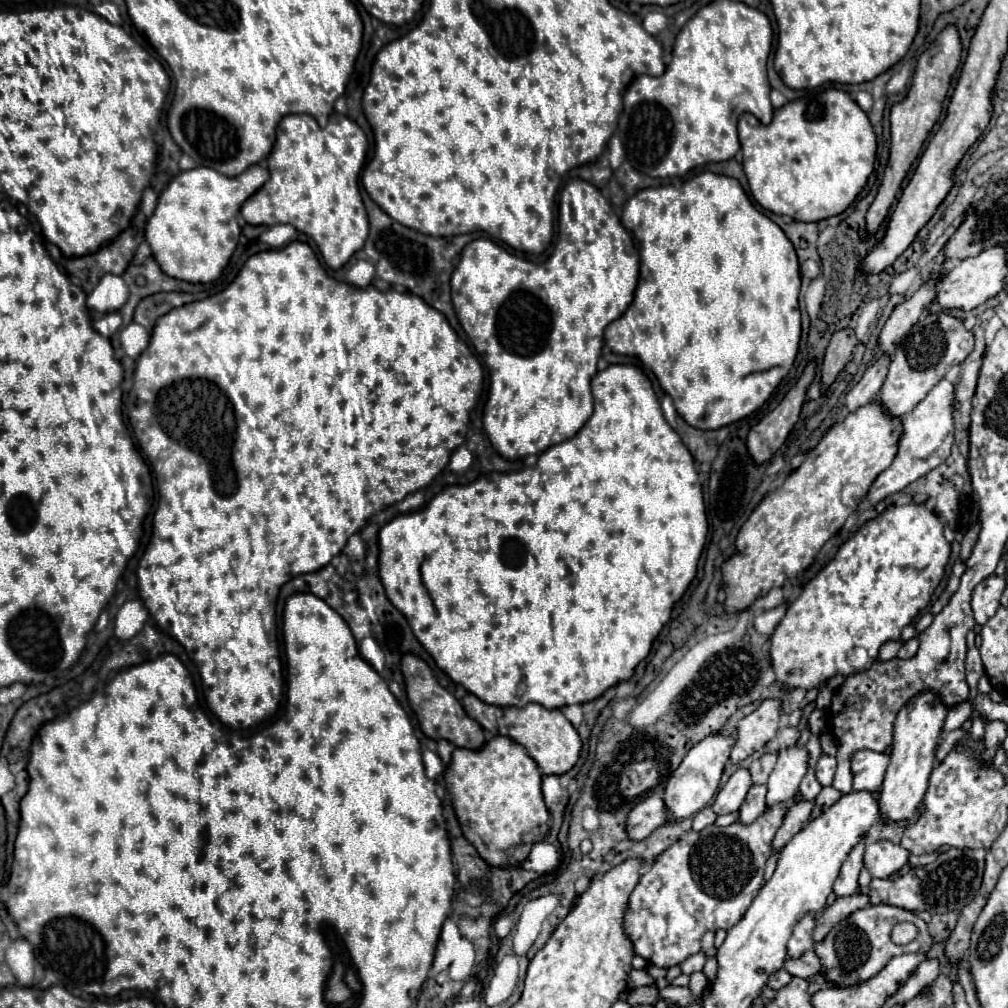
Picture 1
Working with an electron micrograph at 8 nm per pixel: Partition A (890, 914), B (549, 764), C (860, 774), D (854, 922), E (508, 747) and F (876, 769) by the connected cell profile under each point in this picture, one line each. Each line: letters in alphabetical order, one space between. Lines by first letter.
A D
B
C F
E

